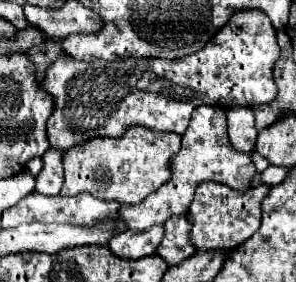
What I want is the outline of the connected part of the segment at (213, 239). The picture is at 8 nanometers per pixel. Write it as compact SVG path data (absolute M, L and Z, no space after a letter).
M213 181L201 183L187 211L187 219L191 223L189 239L195 251L225 251L235 249L237 245L247 241L247 237L251 237L251 233L259 229L259 205L267 191L269 185L257 185L245 191L235 191L227 185L219 185Z

